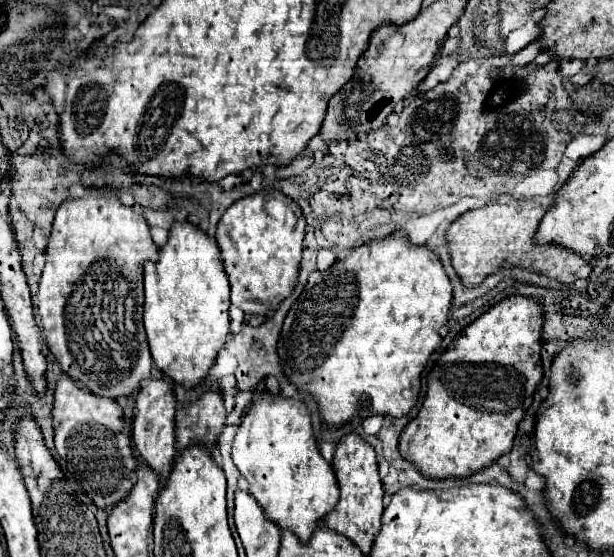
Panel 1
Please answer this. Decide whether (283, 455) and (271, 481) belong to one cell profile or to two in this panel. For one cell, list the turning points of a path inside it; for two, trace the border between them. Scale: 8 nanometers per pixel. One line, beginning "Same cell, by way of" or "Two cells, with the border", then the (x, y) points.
Same cell, by way of (281, 468)

